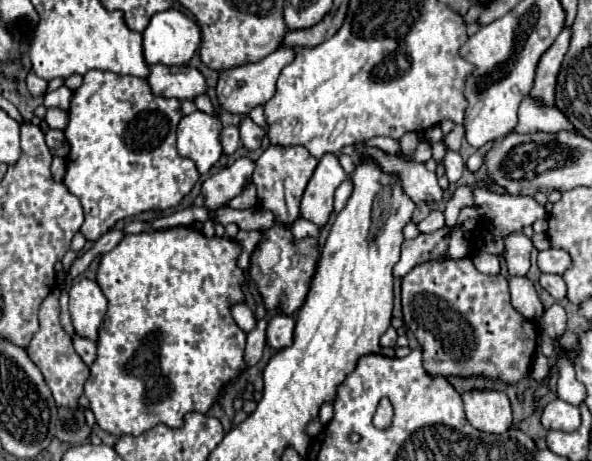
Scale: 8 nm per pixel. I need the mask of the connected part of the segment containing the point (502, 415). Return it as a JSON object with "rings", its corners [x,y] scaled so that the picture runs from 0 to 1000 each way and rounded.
{"rings":[[[789,850],[782,881],[792,920],[819,941],[850,941],[863,924],[863,876],[850,850]]]}

